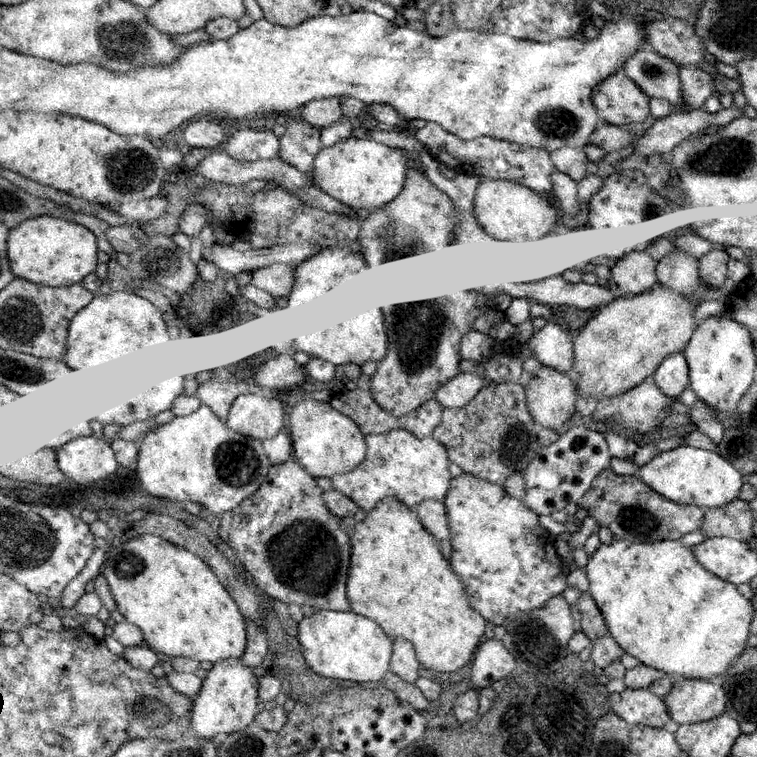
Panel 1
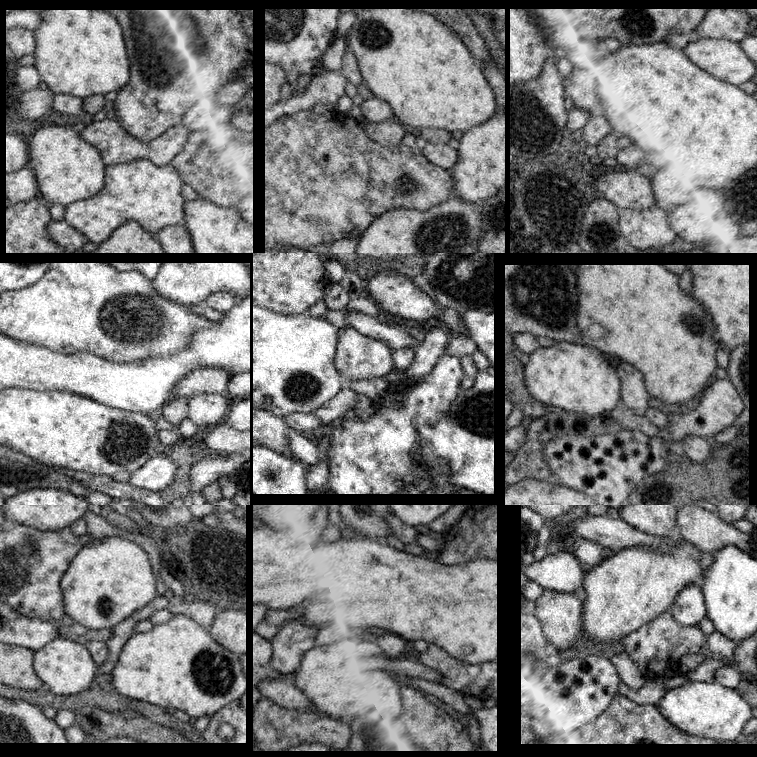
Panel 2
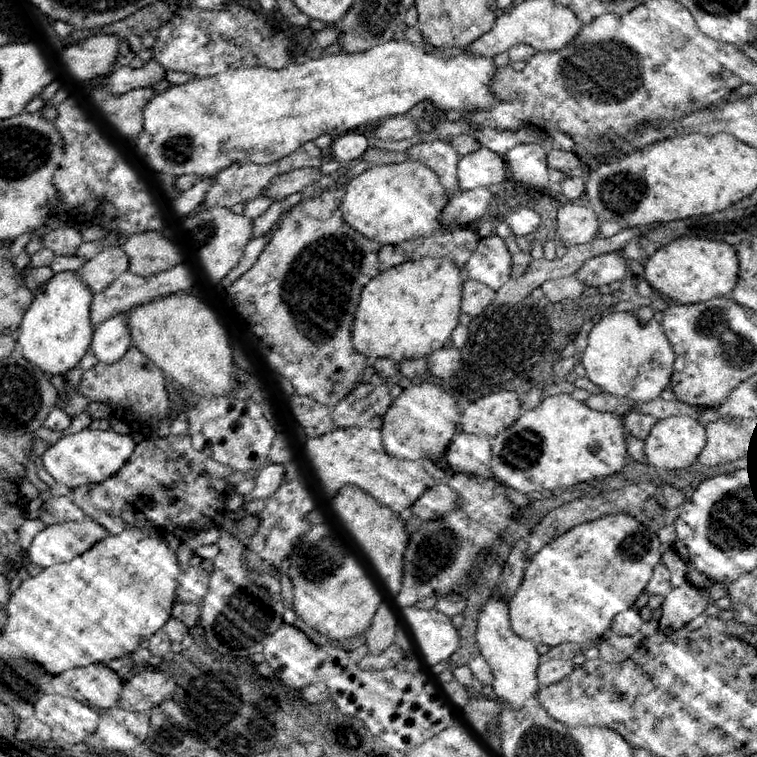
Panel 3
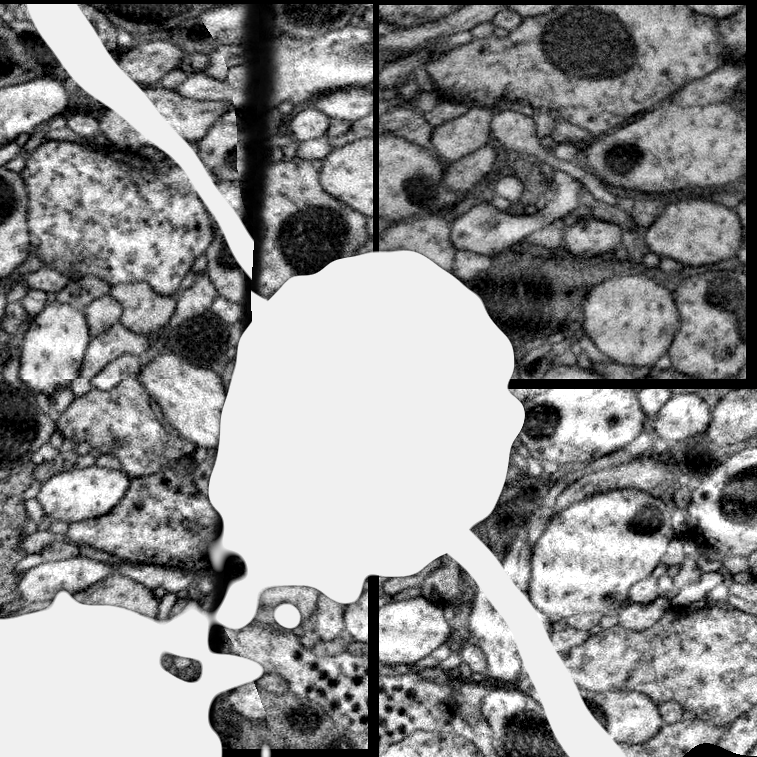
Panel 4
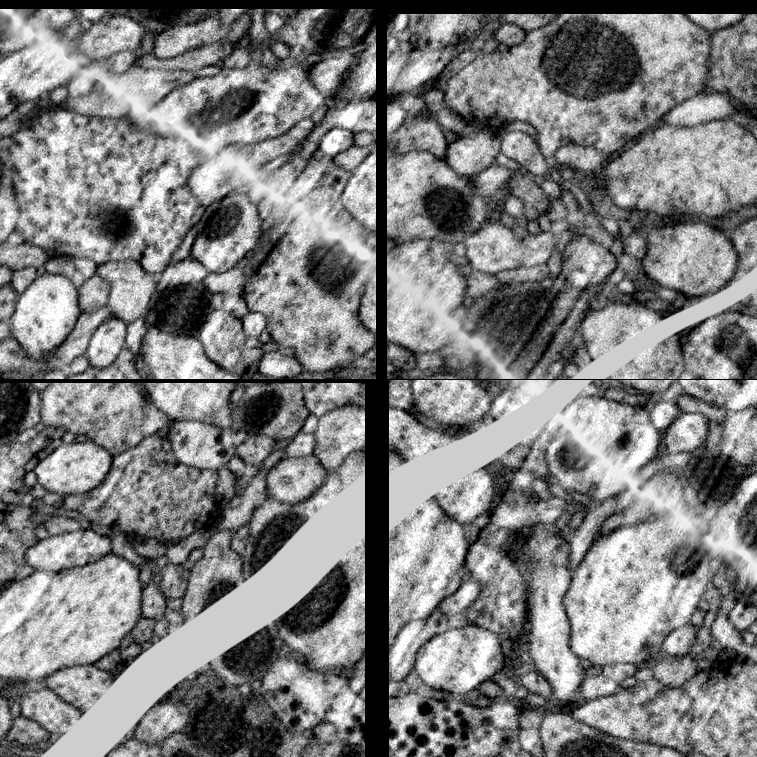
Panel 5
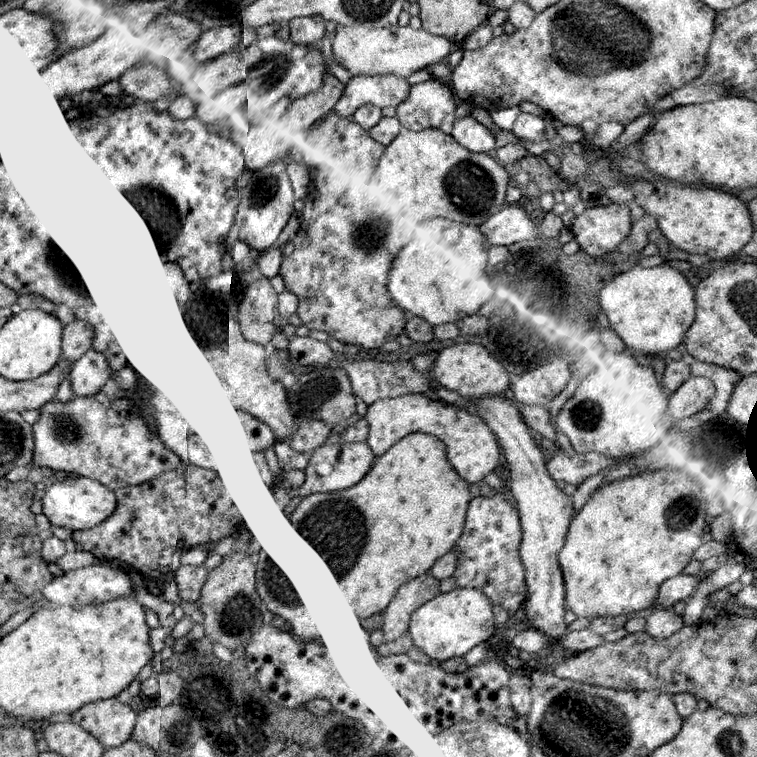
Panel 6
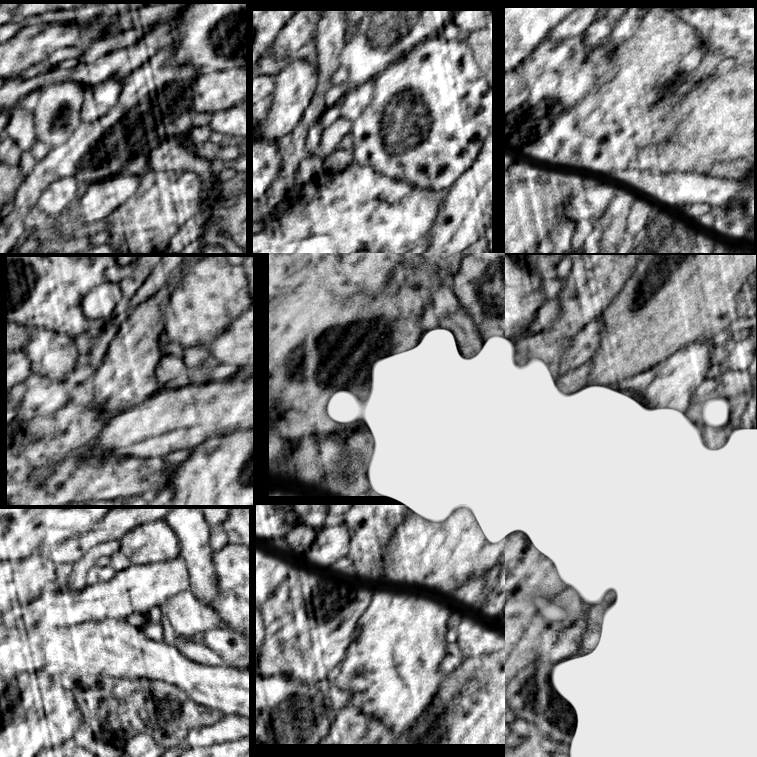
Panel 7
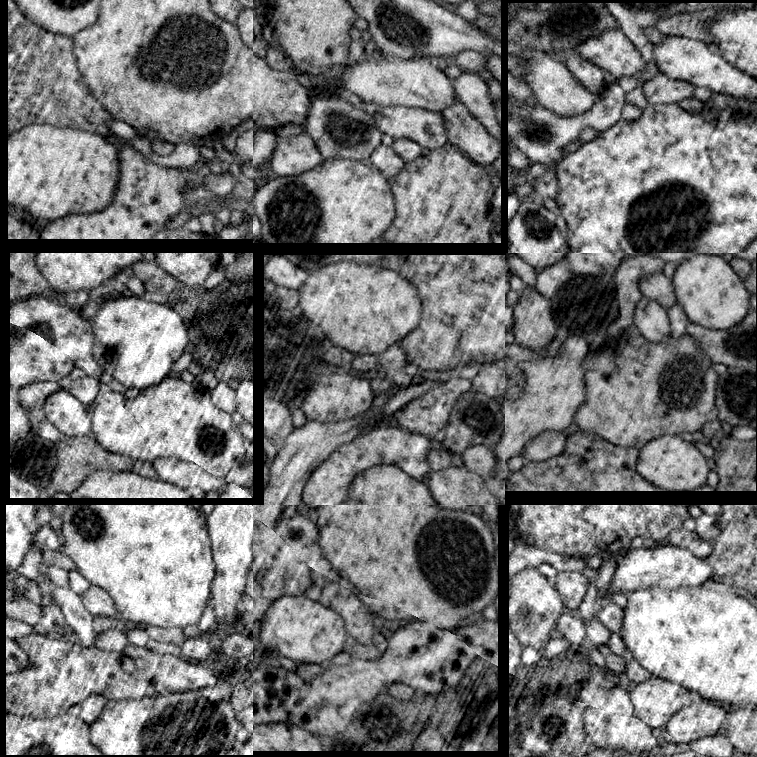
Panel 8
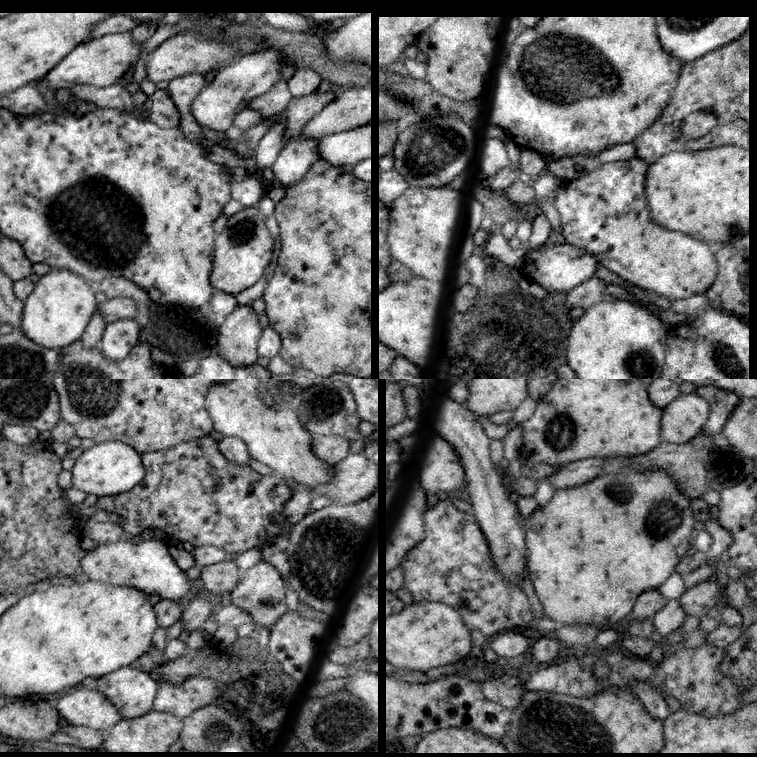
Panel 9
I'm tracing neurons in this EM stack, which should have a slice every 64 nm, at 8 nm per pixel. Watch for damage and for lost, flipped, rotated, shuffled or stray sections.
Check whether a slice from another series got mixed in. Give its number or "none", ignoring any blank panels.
7

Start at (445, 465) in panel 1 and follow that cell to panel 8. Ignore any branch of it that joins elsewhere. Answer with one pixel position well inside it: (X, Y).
(328, 487)

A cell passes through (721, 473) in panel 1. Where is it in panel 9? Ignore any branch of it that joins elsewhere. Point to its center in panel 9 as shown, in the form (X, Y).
(107, 470)

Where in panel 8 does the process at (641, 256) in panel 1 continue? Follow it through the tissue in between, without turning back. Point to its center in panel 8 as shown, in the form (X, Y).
(626, 279)

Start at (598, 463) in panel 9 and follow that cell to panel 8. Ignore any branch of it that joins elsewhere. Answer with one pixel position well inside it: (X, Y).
(181, 475)

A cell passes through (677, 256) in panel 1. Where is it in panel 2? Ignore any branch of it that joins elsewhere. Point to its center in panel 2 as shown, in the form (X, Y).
(703, 529)

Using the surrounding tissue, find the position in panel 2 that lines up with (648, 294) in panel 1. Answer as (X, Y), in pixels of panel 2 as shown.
(667, 533)

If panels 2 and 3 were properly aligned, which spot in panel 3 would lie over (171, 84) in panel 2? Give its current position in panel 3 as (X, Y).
(310, 352)

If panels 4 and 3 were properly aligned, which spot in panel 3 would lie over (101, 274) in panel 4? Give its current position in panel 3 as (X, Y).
(113, 230)

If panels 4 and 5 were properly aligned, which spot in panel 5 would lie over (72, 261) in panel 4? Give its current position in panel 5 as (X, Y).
(60, 237)

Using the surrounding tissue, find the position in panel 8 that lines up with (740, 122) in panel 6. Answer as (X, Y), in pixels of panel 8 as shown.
(43, 147)

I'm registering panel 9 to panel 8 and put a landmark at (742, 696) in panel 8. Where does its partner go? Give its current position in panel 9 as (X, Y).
(36, 684)

